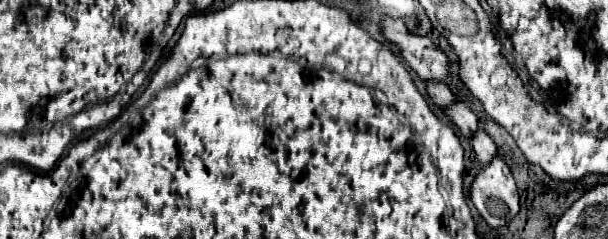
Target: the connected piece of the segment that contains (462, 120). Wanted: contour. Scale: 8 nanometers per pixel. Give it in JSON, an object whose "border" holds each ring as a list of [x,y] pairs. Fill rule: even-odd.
{"border":[[[459,101],[459,103],[453,103],[453,105],[447,105],[447,107],[441,107],[443,113],[449,117],[449,121],[461,131],[463,137],[471,137],[477,129],[479,129],[479,119],[477,115],[467,107],[467,103]]]}

